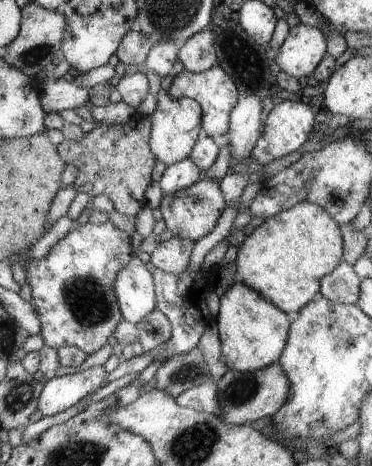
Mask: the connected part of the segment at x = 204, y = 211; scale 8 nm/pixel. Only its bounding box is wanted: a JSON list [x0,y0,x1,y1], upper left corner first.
[161,177,225,243]

